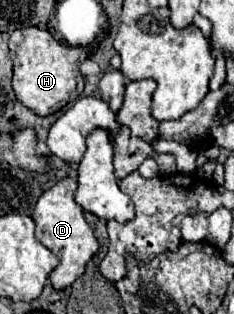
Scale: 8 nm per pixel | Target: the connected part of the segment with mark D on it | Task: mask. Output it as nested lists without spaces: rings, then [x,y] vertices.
[[[62,180],[54,184],[50,190],[46,190],[38,198],[34,214],[32,214],[36,222],[36,238],[46,248],[50,248],[60,260],[60,264],[50,274],[52,286],[56,290],[64,290],[66,286],[74,284],[74,280],[78,280],[84,274],[86,264],[98,250],[98,240],[92,228],[88,226],[88,222],[84,220],[84,210],[74,202],[74,192],[76,192],[76,184],[72,180]]]

